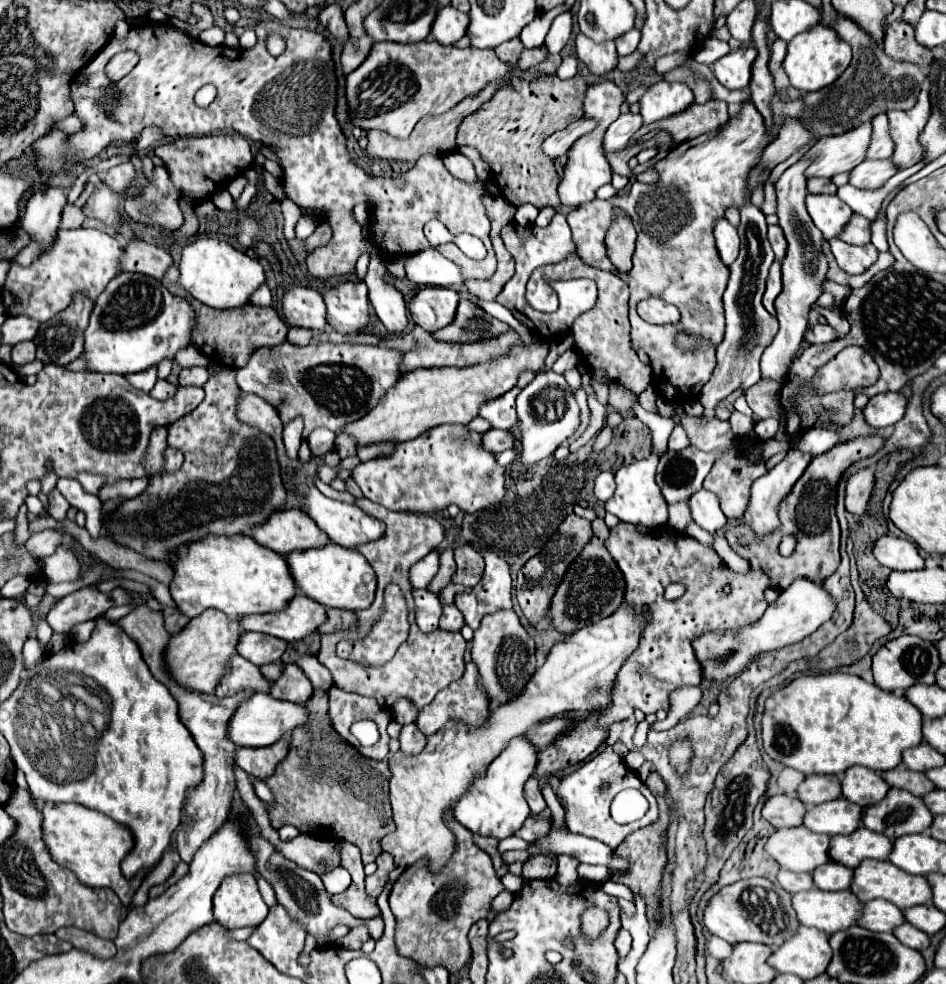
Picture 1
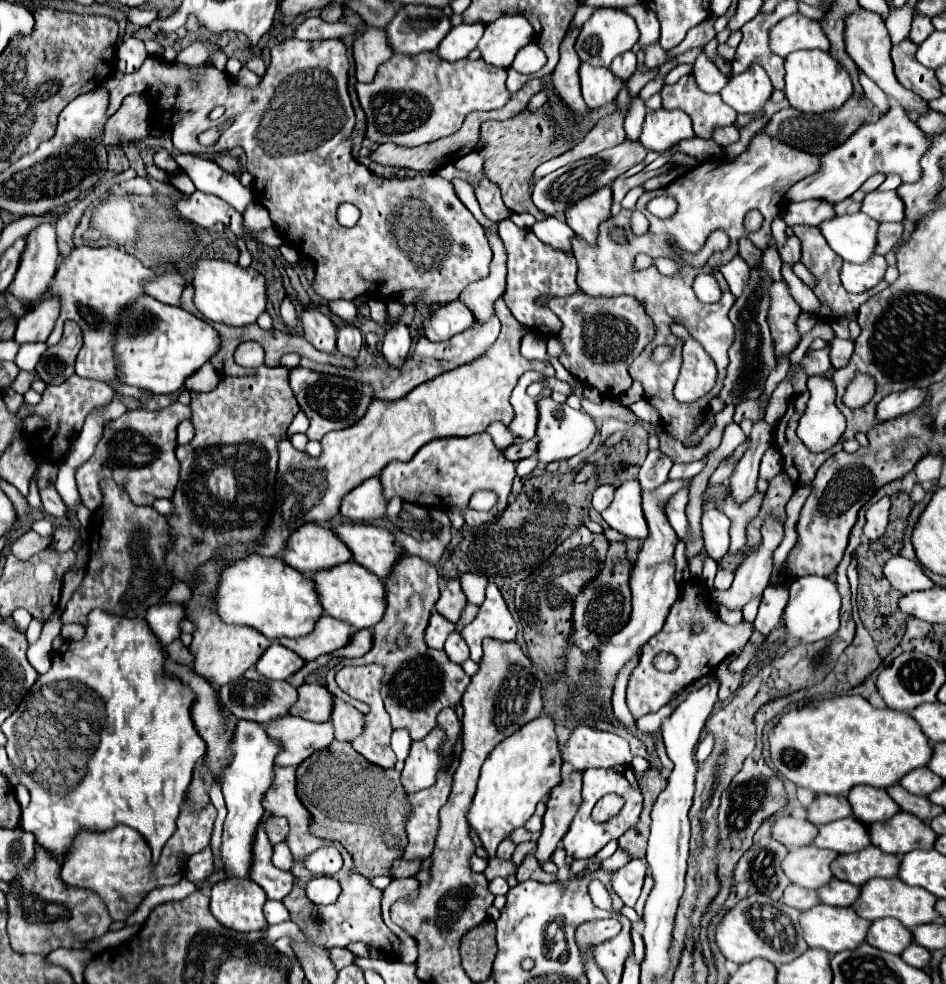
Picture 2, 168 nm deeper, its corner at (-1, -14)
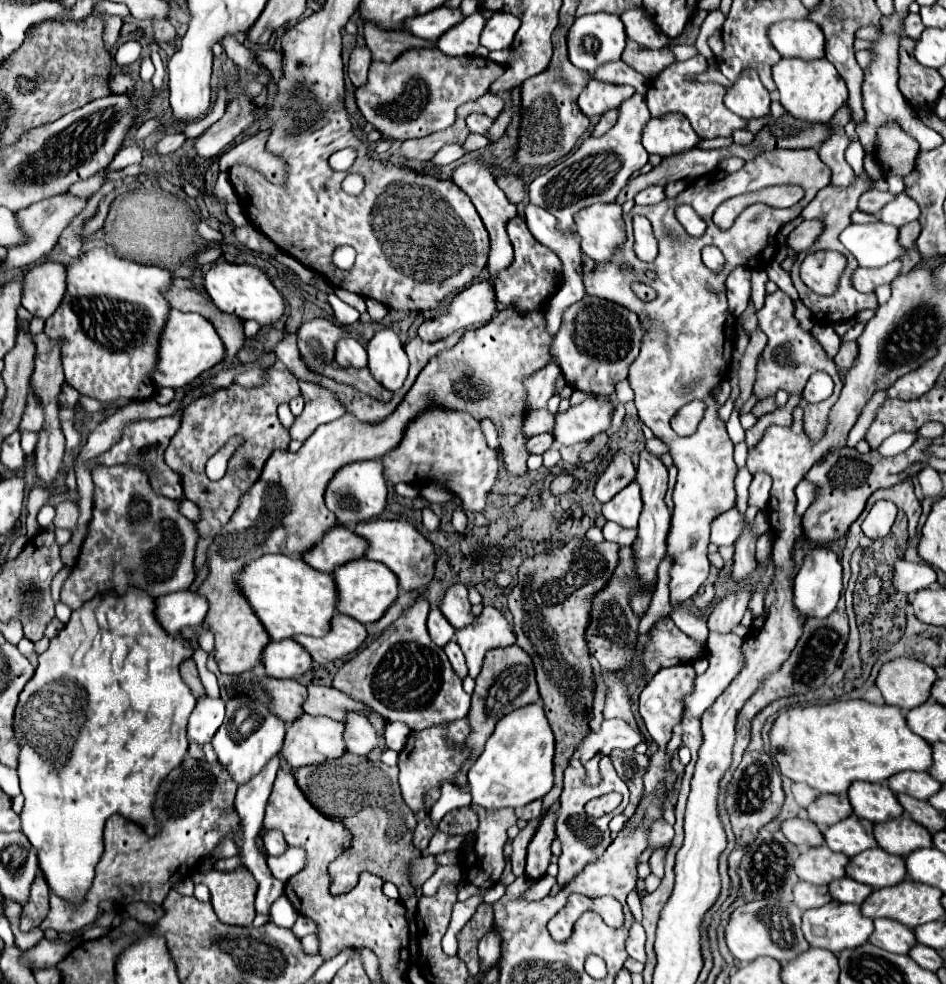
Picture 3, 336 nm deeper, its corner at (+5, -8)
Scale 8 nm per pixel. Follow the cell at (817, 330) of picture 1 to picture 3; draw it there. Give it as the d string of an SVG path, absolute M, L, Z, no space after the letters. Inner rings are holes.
M843 342L833 360L839 370L849 370L849 366L853 366L855 358L857 358L857 342Z

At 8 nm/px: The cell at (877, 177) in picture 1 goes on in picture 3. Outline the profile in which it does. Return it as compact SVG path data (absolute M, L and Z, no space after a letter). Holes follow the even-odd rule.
M905 192L897 194L897 198L895 198L893 202L889 202L889 204L881 210L881 214L879 214L879 218L881 218L883 222L893 224L893 226L897 226L897 228L901 228L901 226L905 226L905 224L917 220L919 216L921 216L921 208L919 208L917 202L913 202L913 198L909 198Z

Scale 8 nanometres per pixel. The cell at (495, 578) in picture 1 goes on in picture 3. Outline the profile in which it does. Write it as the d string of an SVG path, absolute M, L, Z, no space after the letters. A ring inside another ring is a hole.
M485 606L479 614L479 620L475 626L467 626L463 630L455 632L457 644L463 650L463 656L467 660L469 676L477 678L483 658L493 648L505 648L515 644L515 634L509 628L507 620L499 610L493 606Z

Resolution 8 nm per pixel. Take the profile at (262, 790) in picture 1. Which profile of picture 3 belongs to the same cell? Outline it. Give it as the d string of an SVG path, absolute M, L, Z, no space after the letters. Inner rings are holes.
M267 830L265 848L269 856L281 856L287 850L287 844L283 842L283 834L279 830Z

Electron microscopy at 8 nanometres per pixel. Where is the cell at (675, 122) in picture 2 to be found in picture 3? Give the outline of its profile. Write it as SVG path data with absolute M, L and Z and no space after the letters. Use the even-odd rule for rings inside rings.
M667 114L661 118L651 118L643 132L643 146L649 154L659 154L669 158L673 154L683 154L699 144L699 136L691 130L689 120L683 114Z

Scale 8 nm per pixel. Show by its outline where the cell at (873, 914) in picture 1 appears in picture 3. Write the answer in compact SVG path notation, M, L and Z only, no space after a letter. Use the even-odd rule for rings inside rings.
M877 918L875 920L875 930L869 938L871 944L893 952L893 954L909 954L913 946L917 946L917 938L911 928L897 920L889 918Z

